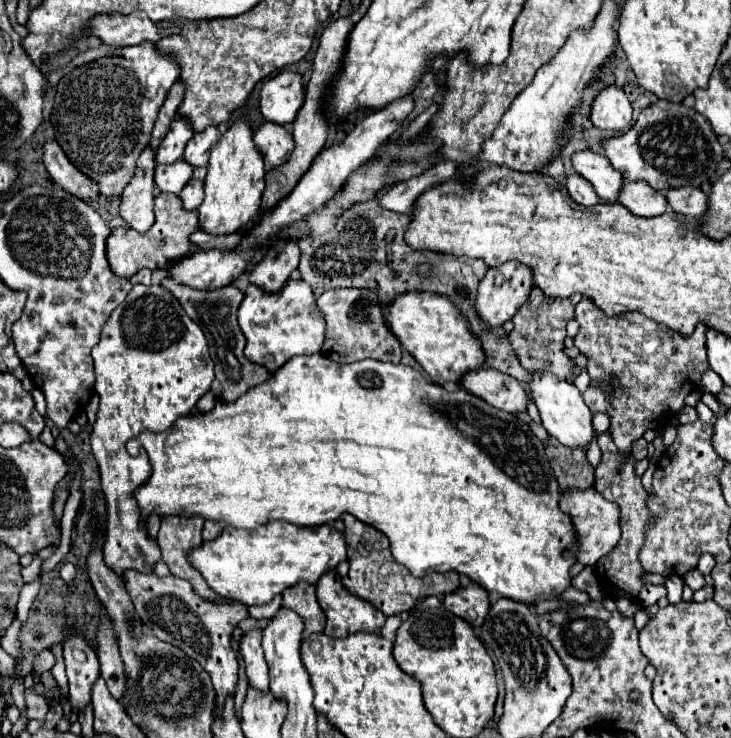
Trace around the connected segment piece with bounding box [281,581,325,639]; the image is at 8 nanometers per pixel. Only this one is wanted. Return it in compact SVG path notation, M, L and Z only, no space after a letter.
M301 581L301 583L285 589L281 607L295 611L303 619L303 623L305 623L303 639L309 639L313 633L321 633L323 631L325 613L317 603L315 585L309 585L309 583Z

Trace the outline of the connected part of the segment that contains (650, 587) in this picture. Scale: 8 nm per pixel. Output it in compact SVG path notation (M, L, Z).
M646 584L641 590L638 600L644 606L650 606L661 598L667 595L667 590L664 585Z

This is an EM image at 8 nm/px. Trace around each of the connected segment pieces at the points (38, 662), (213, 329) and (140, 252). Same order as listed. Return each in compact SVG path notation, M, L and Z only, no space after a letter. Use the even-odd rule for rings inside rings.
M45 649L41 651L37 657L35 657L35 663L33 663L33 671L39 671L39 673L45 673L53 667L55 659L53 659L53 653L50 649Z
M163 279L161 285L169 287L169 291L179 299L183 309L187 311L187 315L199 323L199 327L203 329L203 333L209 341L211 357L215 361L215 381L211 385L211 391L215 393L217 399L235 401L249 387L259 385L269 379L269 371L263 365L257 365L257 363L251 363L245 359L245 353L243 353L245 337L237 325L237 309L243 301L243 293L235 285L225 285L225 287L213 289L213 291L197 291L197 289L179 285L171 279Z
M161 193L155 197L155 223L147 233L135 233L129 227L117 227L107 237L107 257L109 267L117 277L131 277L139 269L165 269L169 263L179 261L191 251L189 235L199 229L197 223L197 211L185 211L181 205L181 199L171 193Z

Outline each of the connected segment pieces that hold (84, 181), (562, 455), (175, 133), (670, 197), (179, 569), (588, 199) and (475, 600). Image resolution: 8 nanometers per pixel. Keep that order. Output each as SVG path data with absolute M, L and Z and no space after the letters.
M47 143L45 145L45 155L43 155L45 167L51 175L51 179L61 185L67 193L81 201L97 201L99 199L99 189L95 181L89 181L85 173L81 173L63 153L63 149L57 143Z
M551 437L545 451L563 491L567 491L569 487L593 487L595 467L587 461L585 449L569 449Z
M175 117L169 133L157 149L157 163L173 163L183 157L187 141L193 137L193 127L187 117Z
M681 187L665 191L665 197L673 211L689 219L701 219L707 209L707 195L697 187Z
M167 517L161 521L161 529L157 535L157 543L163 553L163 561L169 565L171 573L175 577L187 579L193 589L207 601L213 603L227 603L225 597L217 597L213 589L205 583L201 573L189 565L189 553L197 547L201 547L201 529L203 529L203 519L201 517Z
M573 173L571 177L567 177L567 191L571 195L571 199L583 207L591 207L597 205L601 199L597 197L597 193L593 193L593 185L589 185L589 181L585 181L583 177L577 177L577 173Z
M473 581L465 587L455 589L453 593L443 595L441 601L443 601L445 609L455 613L457 617L463 617L475 629L479 629L483 625L489 605L491 605L487 591L481 589L481 585L477 585Z

